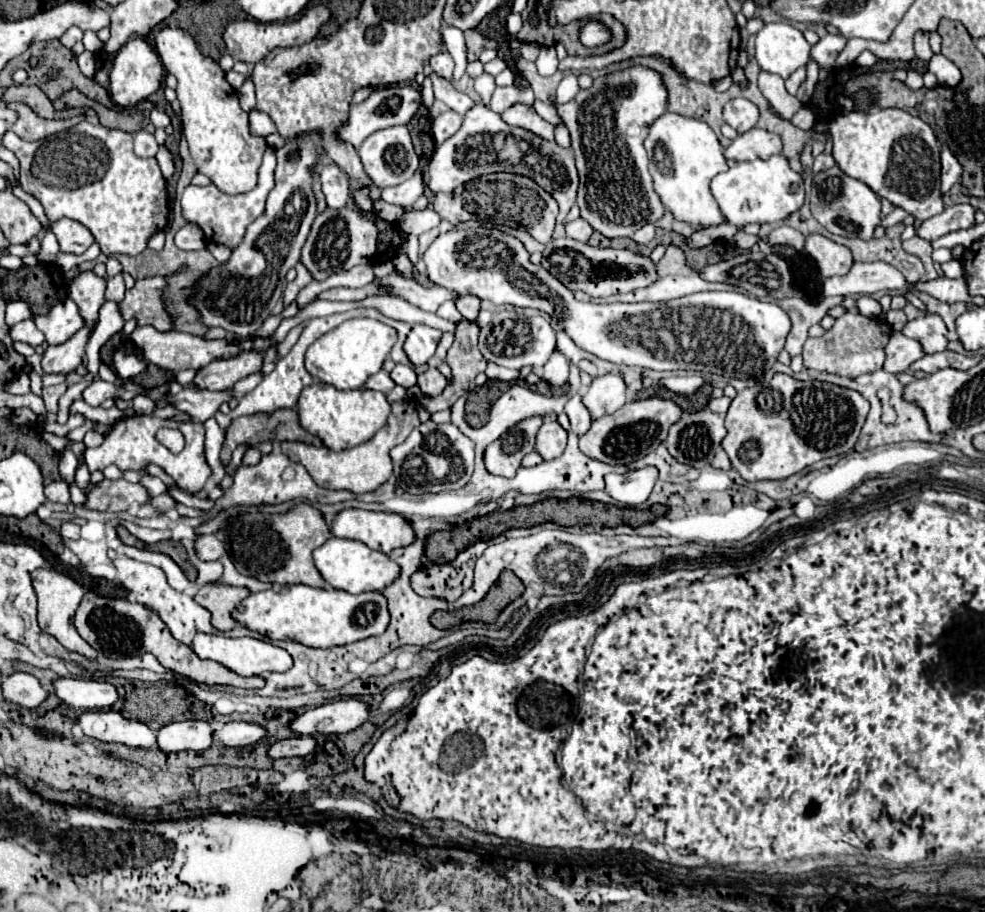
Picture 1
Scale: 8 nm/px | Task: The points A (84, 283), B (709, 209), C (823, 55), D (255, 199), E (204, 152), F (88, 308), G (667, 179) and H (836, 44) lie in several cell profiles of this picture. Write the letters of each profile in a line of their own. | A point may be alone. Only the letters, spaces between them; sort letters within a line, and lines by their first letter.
A F
B G
C H
D
E

